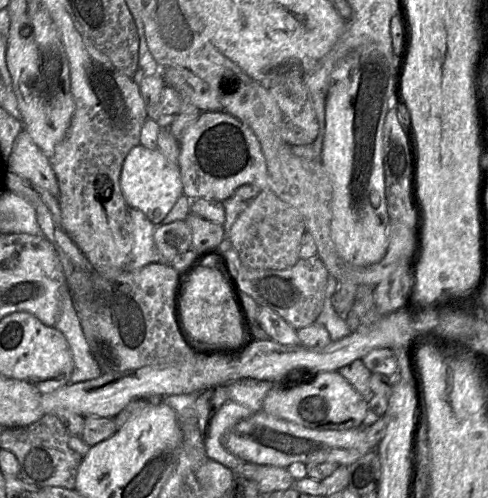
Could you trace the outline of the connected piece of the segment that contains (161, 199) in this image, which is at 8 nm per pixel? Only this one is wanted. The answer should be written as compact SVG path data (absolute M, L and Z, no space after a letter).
M142 145L134 147L126 156L120 174L120 187L128 206L142 211L155 226L162 224L183 194L178 165L170 162L158 149L148 149Z

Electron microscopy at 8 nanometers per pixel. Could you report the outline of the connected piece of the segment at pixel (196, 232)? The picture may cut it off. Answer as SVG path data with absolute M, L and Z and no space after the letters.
M192 212L185 219L191 229L191 249L200 252L216 246L221 246L225 231L222 225L210 222Z

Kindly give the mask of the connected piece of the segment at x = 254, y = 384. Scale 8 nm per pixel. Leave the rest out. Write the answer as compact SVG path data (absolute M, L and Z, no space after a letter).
M246 379L246 380L240 380L228 385L227 386L227 392L229 400L236 402L238 404L241 404L254 413L262 411L262 405L264 398L266 397L267 393L276 385L283 382L280 381L279 383L273 383L271 381L265 381L265 380L255 380L255 379Z

